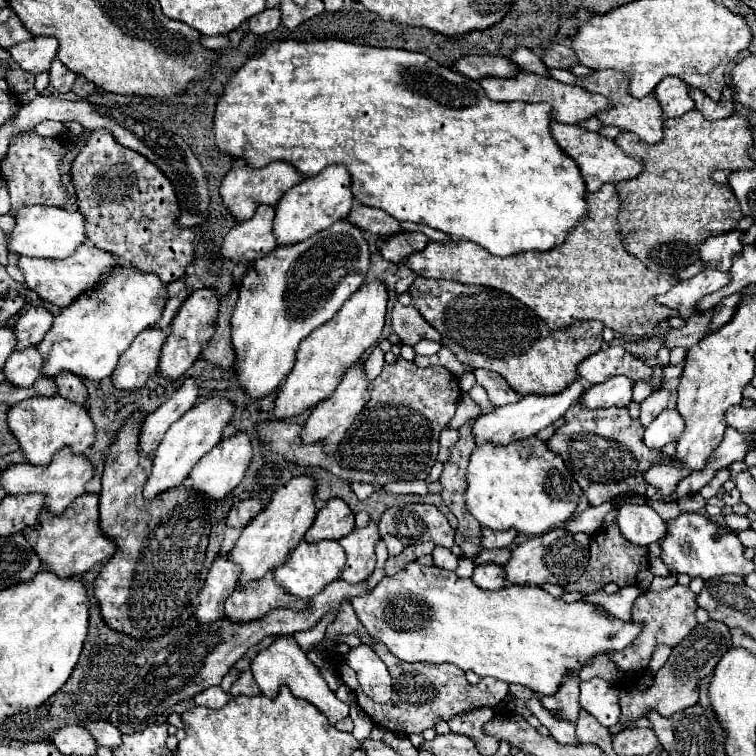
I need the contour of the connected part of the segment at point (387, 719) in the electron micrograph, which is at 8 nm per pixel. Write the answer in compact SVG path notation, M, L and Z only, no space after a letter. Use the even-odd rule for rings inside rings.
M373 638L372 649L380 659L386 664L390 676L392 676L392 698L386 704L376 704L370 698L366 698L360 690L360 684L356 680L356 674L350 670L350 666L338 666L338 676L342 678L342 682L354 690L358 706L370 716L370 720L390 732L396 734L420 734L426 728L436 726L436 722L448 720L454 714L472 710L472 708L482 708L482 706L498 706L500 700L504 700L508 696L508 682L500 682L496 678L480 678L478 684L468 684L464 672L458 666L452 664L428 664L428 662L404 662L398 660L388 648L381 642Z

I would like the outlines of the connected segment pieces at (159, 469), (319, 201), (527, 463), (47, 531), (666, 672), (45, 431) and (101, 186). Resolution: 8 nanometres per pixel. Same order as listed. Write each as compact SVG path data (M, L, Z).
M204 398L196 406L192 406L178 422L174 422L154 452L154 466L144 486L144 498L154 498L164 490L180 486L194 468L194 464L220 442L222 432L232 420L232 416L234 404L228 398Z
M332 164L324 168L320 174L302 180L300 184L292 186L292 190L288 190L276 204L274 234L278 244L286 246L286 244L306 240L312 234L334 224L336 220L346 218L348 210L352 208L352 200L354 200L352 178L348 176L348 168L344 164Z
M538 436L522 438L516 442L510 442L508 446L496 446L494 442L484 442L476 446L468 460L466 482L468 482L466 510L480 522L480 526L492 528L492 530L516 528L518 532L524 532L524 534L544 534L550 528L556 528L560 522L568 520L574 514L578 498L582 496L580 486L568 472L560 454L552 452L548 444Z
M84 494L76 498L64 514L52 514L48 510L42 510L38 520L38 536L34 550L40 556L46 570L56 572L60 578L68 576L80 576L88 572L98 562L108 562L114 556L116 542L108 538L100 530L100 514L98 514L98 494Z
M708 620L706 624L698 624L692 628L692 632L672 650L668 662L658 670L654 676L652 686L646 692L638 692L634 688L630 690L620 690L620 706L622 706L622 716L620 722L610 730L610 734L618 734L624 728L624 722L636 720L644 716L648 710L658 710L664 716L670 716L674 712L680 712L684 708L690 708L692 704L698 704L699 688L702 680L716 668L718 660L722 658L724 652L732 648L732 636L730 628L724 622Z
M54 394L54 398L30 398L16 406L10 406L8 428L18 438L20 448L30 464L48 464L52 456L64 446L70 446L74 452L84 452L96 440L94 422L88 414L88 408L76 402L68 402L58 394Z
M96 130L88 138L82 152L74 158L72 164L72 182L78 194L78 210L86 216L86 232L88 240L94 242L94 246L118 256L124 264L132 264L140 270L156 272L162 282L174 282L186 276L186 268L194 262L194 242L200 232L200 228L180 228L178 216L180 216L180 204L176 198L176 190L172 186L172 180L164 176L164 172L154 166L148 158L136 154L134 150L128 150L108 134L108 130Z

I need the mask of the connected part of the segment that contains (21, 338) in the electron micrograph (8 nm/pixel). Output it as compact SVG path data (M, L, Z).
M28 308L16 322L16 338L18 338L18 350L24 350L28 346L36 346L42 342L46 330L52 328L54 314L46 308Z

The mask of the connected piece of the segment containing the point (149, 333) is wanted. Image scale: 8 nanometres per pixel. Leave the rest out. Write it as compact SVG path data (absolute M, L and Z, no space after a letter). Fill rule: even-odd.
M148 328L138 334L132 346L122 354L116 370L112 372L112 382L120 390L136 390L146 384L150 376L158 372L160 350L168 334L160 328Z

